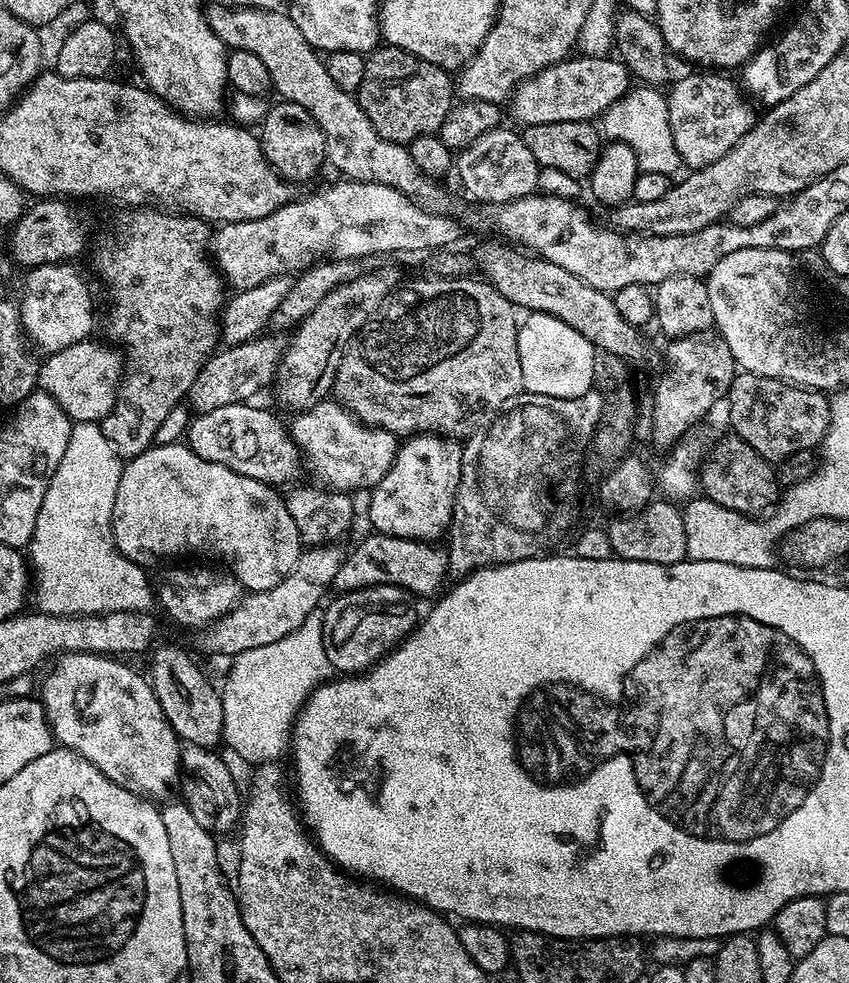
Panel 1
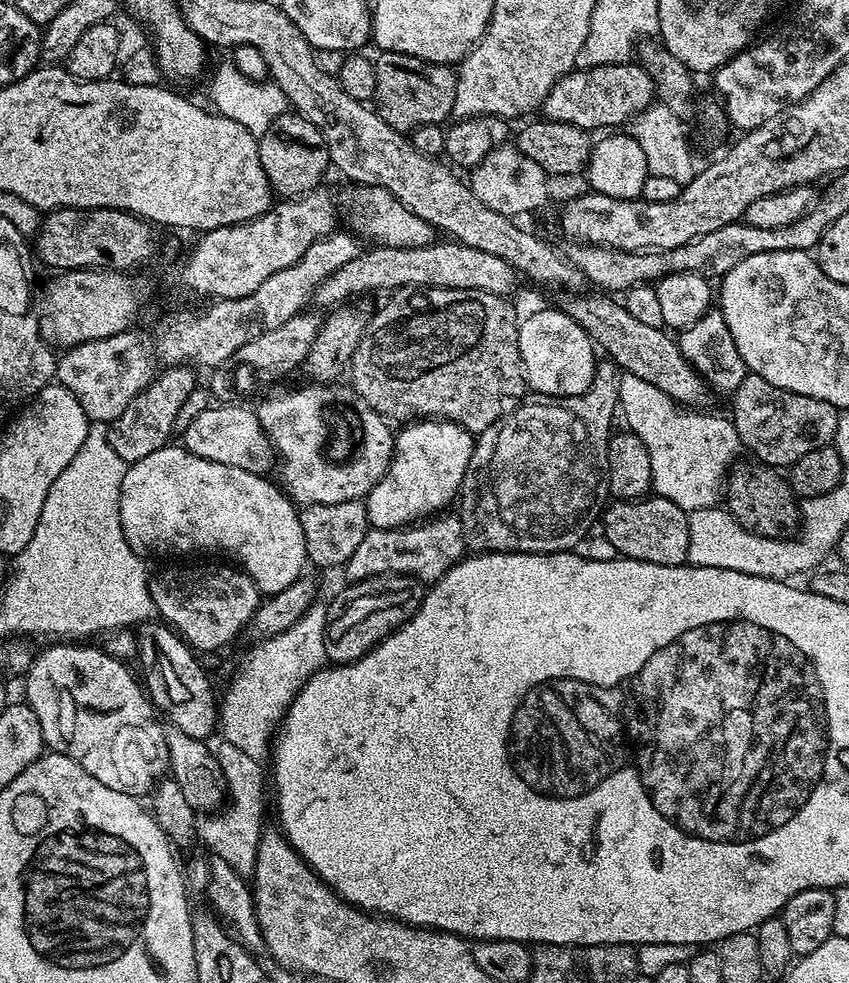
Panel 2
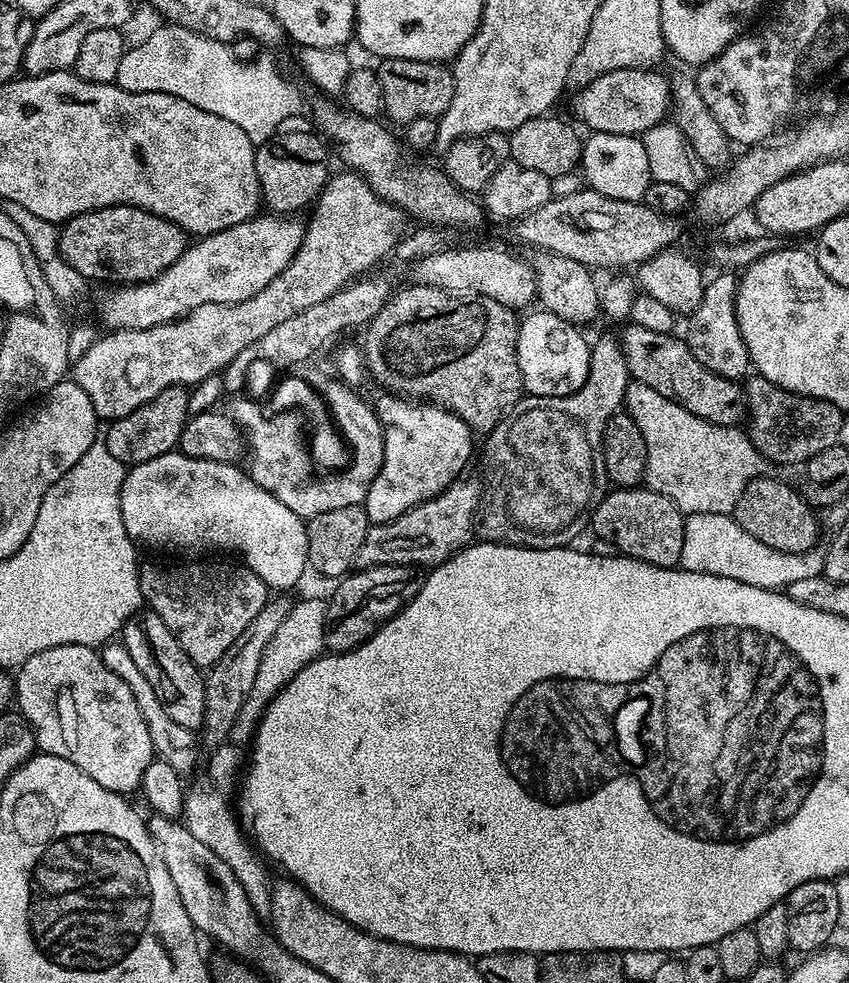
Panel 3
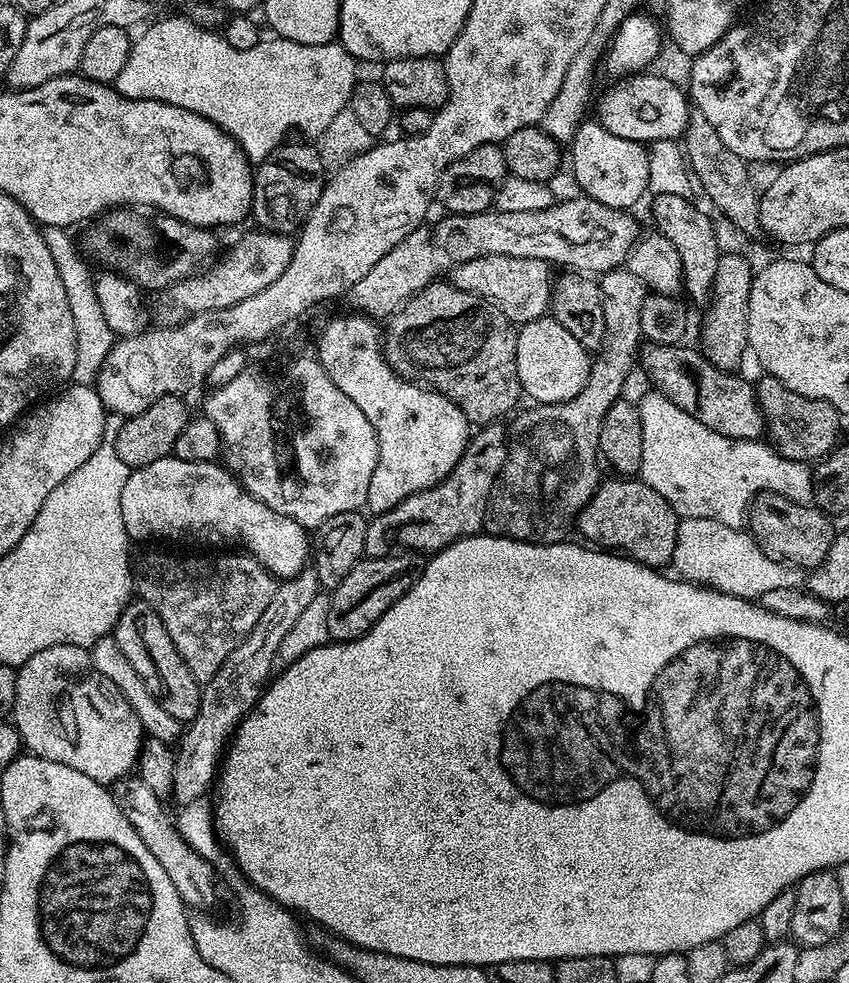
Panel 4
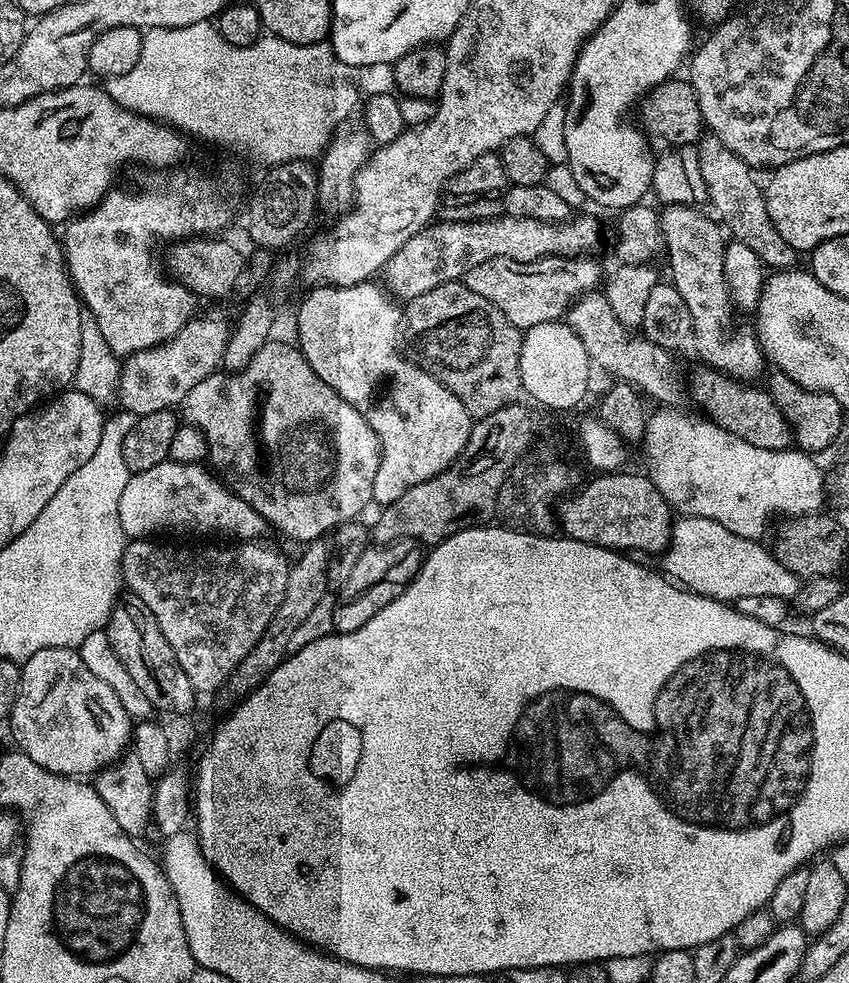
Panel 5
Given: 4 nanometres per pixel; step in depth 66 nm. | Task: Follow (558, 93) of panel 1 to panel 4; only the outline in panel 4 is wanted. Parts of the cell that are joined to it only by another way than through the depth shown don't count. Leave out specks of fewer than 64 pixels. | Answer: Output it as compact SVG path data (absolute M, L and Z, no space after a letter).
M635 73L633 76L617 81L616 85L608 89L598 106L597 123L609 130L610 134L615 134L618 138L626 138L627 141L638 141L643 144L651 144L660 140L677 141L685 135L690 126L690 120L688 120L689 99L685 91L681 87L679 89L670 79L650 73Z

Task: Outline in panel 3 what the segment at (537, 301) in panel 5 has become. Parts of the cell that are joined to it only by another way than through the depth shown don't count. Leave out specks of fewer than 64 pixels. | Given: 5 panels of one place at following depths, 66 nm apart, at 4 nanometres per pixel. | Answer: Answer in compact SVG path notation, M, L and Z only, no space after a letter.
M456 248L441 250L423 256L411 265L412 284L437 287L450 295L474 295L493 299L506 308L527 309L528 303L534 300L534 273L532 265L526 259L519 260L500 248Z

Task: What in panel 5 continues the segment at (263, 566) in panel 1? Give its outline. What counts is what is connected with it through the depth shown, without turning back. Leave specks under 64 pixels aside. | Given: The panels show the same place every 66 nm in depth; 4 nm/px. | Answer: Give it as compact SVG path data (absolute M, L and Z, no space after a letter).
M169 459L145 472L129 475L126 490L122 490L120 521L128 538L152 538L155 532L197 532L200 536L217 532L224 536L235 528L262 524L256 511L228 491L203 463L183 464Z

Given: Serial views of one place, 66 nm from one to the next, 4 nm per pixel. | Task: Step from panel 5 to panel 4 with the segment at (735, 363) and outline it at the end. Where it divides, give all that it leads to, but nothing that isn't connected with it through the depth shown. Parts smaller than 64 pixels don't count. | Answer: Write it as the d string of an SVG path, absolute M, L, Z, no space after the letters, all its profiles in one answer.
M655 194L652 199L652 220L655 231L660 232L678 250L678 258L682 260L684 275L683 291L688 292L692 300L709 299L714 282L714 270L718 270L718 262L722 255L722 247L716 241L716 228L712 220L704 212L699 212L689 198L678 198L678 194Z

